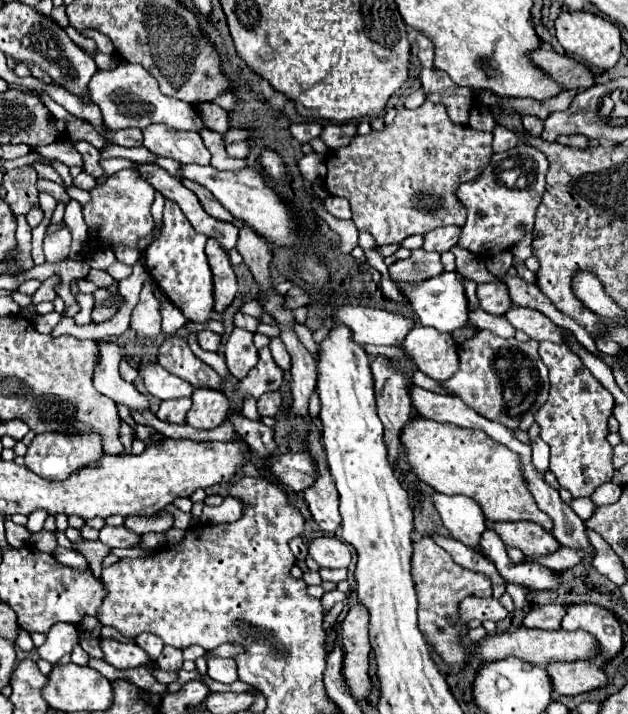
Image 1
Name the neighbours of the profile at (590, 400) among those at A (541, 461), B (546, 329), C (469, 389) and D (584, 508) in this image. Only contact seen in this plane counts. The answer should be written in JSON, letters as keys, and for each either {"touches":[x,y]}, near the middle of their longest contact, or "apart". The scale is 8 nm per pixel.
{"A":{"touches":[549,450]},"B":{"touches":[552,342]},"C":{"touches":[548,379]},"D":{"touches":[580,497]}}

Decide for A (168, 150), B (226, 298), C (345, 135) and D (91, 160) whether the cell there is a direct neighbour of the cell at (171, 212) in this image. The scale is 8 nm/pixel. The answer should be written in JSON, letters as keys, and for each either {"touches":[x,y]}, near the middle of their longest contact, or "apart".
{"A":"apart","B":{"touches":[211,274]},"C":"apart","D":"apart"}

